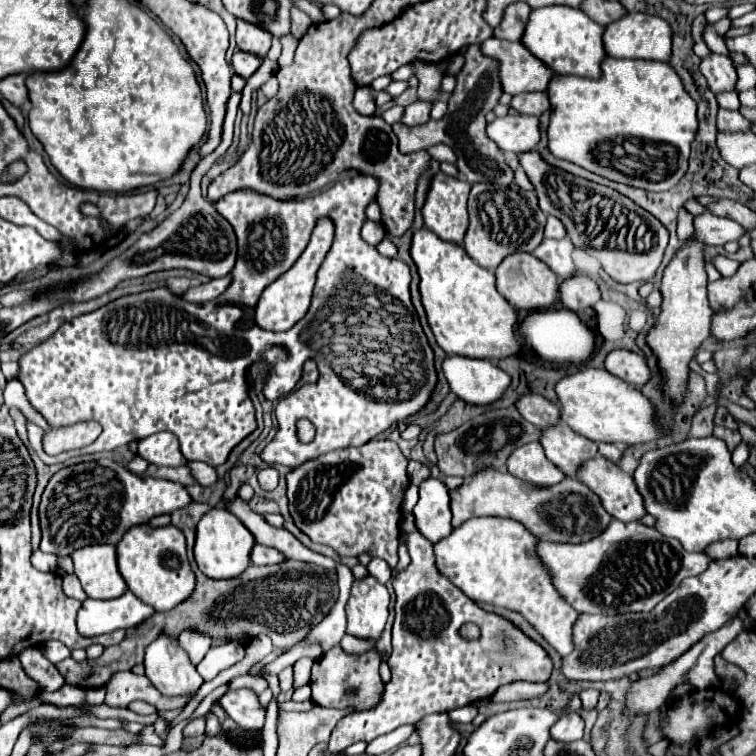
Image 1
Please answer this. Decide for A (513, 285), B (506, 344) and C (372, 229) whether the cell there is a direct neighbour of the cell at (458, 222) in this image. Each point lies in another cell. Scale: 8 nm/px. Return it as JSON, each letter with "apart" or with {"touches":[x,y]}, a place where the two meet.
{"A":"apart","B":{"touches":[440,237]},"C":"apart"}

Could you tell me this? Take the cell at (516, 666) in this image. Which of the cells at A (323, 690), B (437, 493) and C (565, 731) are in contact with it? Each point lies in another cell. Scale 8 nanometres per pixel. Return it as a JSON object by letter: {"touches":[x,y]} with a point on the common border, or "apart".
{"A":{"touches":[376,705]},"B":{"touches":[425,536]},"C":"apart"}

